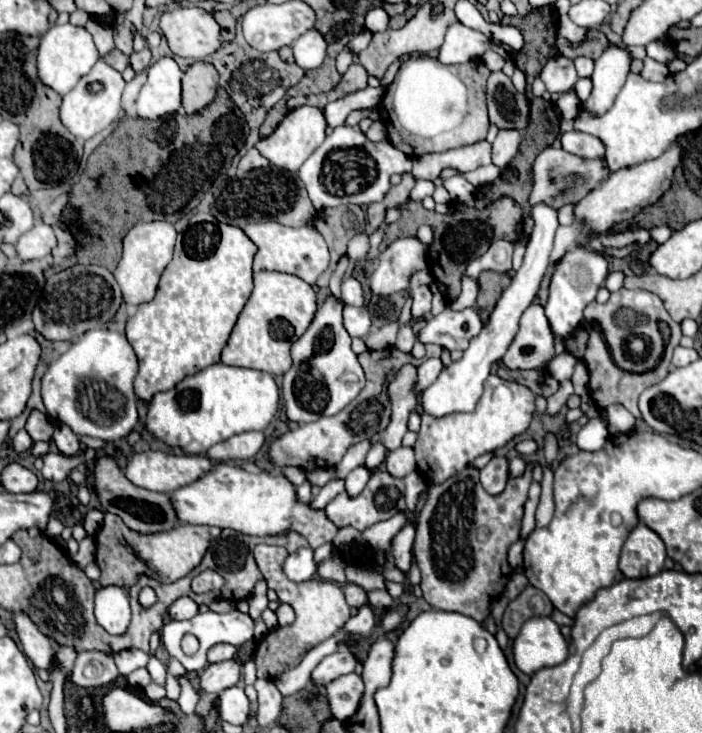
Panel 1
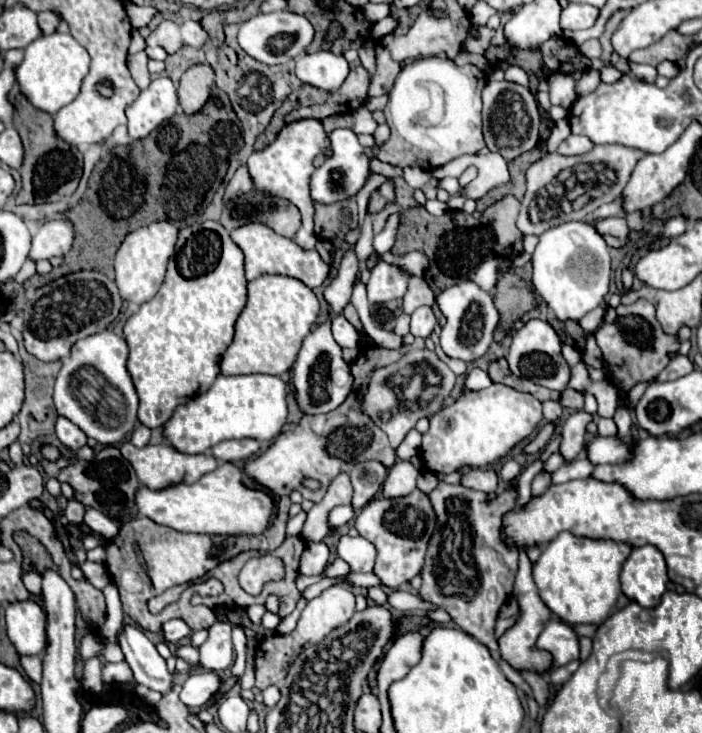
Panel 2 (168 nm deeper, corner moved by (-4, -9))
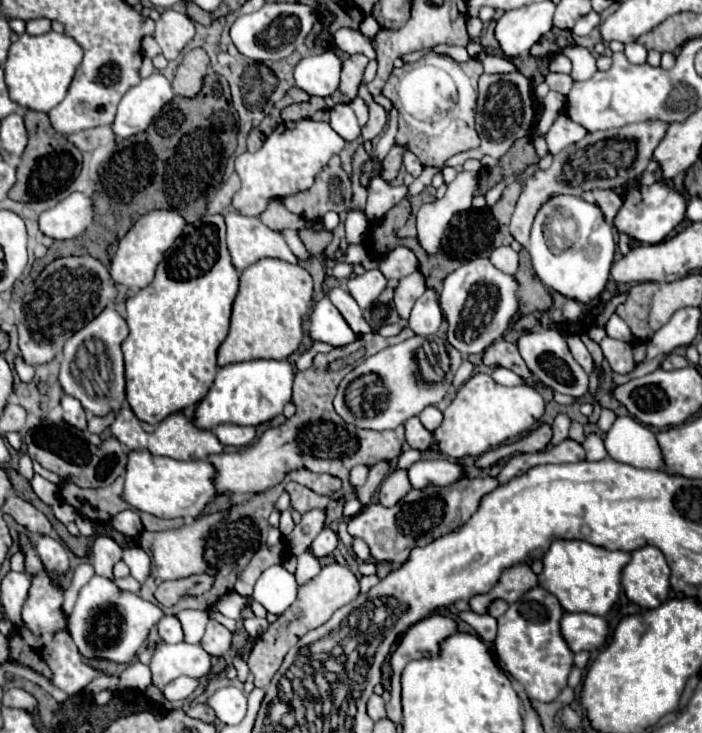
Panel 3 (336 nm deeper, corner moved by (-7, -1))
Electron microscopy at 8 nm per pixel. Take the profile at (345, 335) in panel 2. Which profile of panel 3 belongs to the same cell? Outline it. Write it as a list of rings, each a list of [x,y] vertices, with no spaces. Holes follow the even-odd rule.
[[[328,296],[320,298],[304,318],[304,332],[312,342],[324,342],[330,346],[344,346],[356,340],[356,334],[350,330]]]

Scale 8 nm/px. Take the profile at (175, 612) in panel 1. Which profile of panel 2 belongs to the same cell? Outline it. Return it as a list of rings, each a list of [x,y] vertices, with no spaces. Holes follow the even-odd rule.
[[[173,618],[163,624],[163,636],[165,636],[165,640],[169,640],[173,644],[185,640],[189,636],[189,632],[191,632],[191,628],[181,618]]]

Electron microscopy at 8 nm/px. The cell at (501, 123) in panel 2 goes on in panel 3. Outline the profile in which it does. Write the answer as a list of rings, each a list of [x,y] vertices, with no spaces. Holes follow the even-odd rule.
[[[520,72],[510,74],[482,74],[478,78],[478,100],[476,100],[476,130],[480,136],[480,146],[476,150],[468,150],[464,154],[454,156],[452,164],[464,164],[468,158],[492,156],[500,158],[508,152],[514,140],[528,136],[534,122],[534,102],[532,102],[532,86],[530,80]]]

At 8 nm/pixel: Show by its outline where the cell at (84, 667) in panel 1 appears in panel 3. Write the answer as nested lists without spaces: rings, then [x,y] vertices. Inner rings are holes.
[[[40,536],[36,542],[36,552],[48,572],[64,574],[68,570],[68,550],[58,538]]]

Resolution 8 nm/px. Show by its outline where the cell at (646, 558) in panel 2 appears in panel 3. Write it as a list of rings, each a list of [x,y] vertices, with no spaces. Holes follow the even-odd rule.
[[[656,546],[632,552],[630,564],[622,572],[622,590],[640,608],[658,608],[668,600],[670,568]]]

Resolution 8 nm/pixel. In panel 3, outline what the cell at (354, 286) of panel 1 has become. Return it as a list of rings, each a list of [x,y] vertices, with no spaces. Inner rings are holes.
[[[340,286],[332,288],[330,290],[330,300],[332,304],[338,308],[338,312],[342,314],[342,318],[346,320],[346,324],[360,336],[360,334],[366,334],[366,332],[372,332],[372,328],[368,326],[368,322],[364,320],[362,316],[362,310],[358,308],[358,304],[354,302],[354,298]]]

